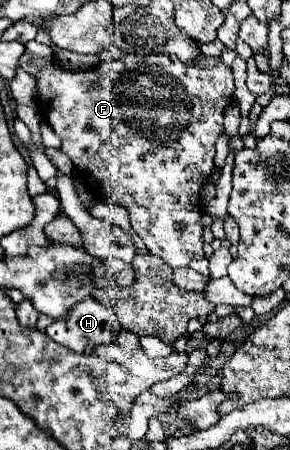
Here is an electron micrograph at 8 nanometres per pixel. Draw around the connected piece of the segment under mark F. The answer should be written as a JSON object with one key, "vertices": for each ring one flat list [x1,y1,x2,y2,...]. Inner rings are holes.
{"vertices":[[131,54,131,56,123,56,115,62,101,62,97,68,93,70,85,70,85,72,67,72,61,70,57,66,53,66,53,62,49,60,47,64,41,64,41,74,37,76,37,92,39,92,39,108,43,110,47,122,51,124,51,128,55,130,55,134,61,138,63,142,63,152,71,158,71,162,75,164,75,168,79,168,87,181,89,192,101,195,109,203,125,206,125,210,131,216,131,226,133,230,145,240,149,252,153,256,163,258,171,268,181,268,181,266,189,266,191,260,199,260,203,258,203,240,201,240,201,212,199,212,199,190,207,184,211,172,213,172,213,156,215,156,215,144,217,138,223,134,223,112,225,108,233,102,233,72,227,64,221,62,219,56,205,56,199,54,197,60,193,62,181,62,177,56,171,54,153,54,153,56,139,56,139,54]]}

